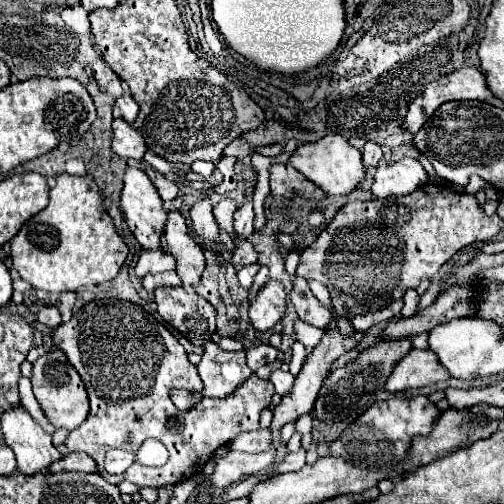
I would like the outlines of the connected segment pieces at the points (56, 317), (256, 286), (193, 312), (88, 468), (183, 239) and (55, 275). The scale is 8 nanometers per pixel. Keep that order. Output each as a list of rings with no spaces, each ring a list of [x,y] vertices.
[[[44,306],[44,308],[38,312],[38,320],[40,320],[44,326],[52,328],[52,330],[54,330],[54,328],[58,328],[58,326],[62,324],[58,308],[52,308],[52,306]]]
[[[261,265],[258,273],[254,277],[253,284],[249,289],[249,300],[251,300],[259,290],[269,280],[269,268],[266,265]]]
[[[160,286],[154,290],[158,314],[170,326],[182,332],[194,346],[202,348],[216,332],[216,312],[208,300],[186,292],[182,286]]]
[[[70,452],[62,460],[54,462],[50,466],[50,472],[86,472],[86,474],[94,474],[96,472],[96,462],[84,452]]]
[[[178,210],[168,212],[168,222],[164,226],[162,248],[176,258],[176,272],[184,286],[194,286],[200,282],[204,272],[204,250],[192,238],[184,216]]]
[[[60,174],[56,178],[56,186],[50,190],[50,204],[32,216],[20,232],[12,238],[12,264],[16,272],[20,274],[22,280],[32,284],[38,290],[46,292],[76,292],[82,286],[88,284],[100,284],[100,282],[110,282],[116,278],[120,272],[126,256],[128,256],[128,246],[122,242],[122,238],[116,234],[116,228],[112,224],[112,218],[106,214],[102,206],[102,196],[100,190],[94,182],[92,176],[68,176]]]

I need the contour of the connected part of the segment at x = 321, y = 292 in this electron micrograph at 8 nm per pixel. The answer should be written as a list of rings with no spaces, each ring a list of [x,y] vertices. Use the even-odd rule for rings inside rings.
[[[312,280],[312,282],[308,282],[308,284],[310,284],[312,294],[314,294],[316,298],[320,298],[320,302],[330,310],[330,292],[328,292],[328,288],[326,288],[324,284],[316,282],[316,280]]]

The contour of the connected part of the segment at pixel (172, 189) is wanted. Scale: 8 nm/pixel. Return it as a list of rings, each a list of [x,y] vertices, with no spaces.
[[[146,168],[146,174],[148,174],[148,178],[152,180],[152,184],[156,186],[158,194],[160,194],[160,198],[162,198],[164,202],[170,202],[170,200],[176,198],[176,194],[178,194],[178,184],[176,184],[176,182],[168,180],[168,178],[162,176],[160,172],[156,172],[154,168]]]

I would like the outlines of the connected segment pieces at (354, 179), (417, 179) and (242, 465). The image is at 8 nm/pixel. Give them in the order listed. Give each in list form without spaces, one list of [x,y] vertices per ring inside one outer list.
[[[330,134],[316,142],[298,146],[296,152],[290,156],[290,164],[296,170],[300,170],[308,180],[312,180],[316,186],[320,186],[326,194],[332,194],[332,196],[348,194],[364,180],[362,154],[342,134]]]
[[[404,158],[394,164],[380,166],[376,170],[370,190],[376,198],[404,196],[404,194],[414,192],[416,188],[420,188],[426,182],[428,182],[428,174],[420,166],[420,162],[412,160],[412,158]]]
[[[228,452],[224,458],[218,460],[212,484],[216,488],[226,488],[236,482],[246,480],[248,476],[258,476],[264,468],[276,462],[274,452],[260,452],[260,454],[246,454],[246,452]]]

